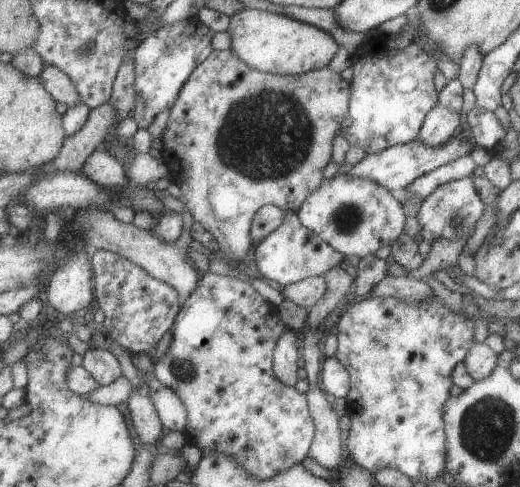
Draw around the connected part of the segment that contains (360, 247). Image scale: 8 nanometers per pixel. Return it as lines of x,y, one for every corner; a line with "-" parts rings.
339,172
331,179
323,180
295,212
303,227
317,234
320,240
344,258
357,256
361,259
374,255
382,247
391,247
399,234
404,232
407,220
401,204
389,189
369,178
355,178
349,173

